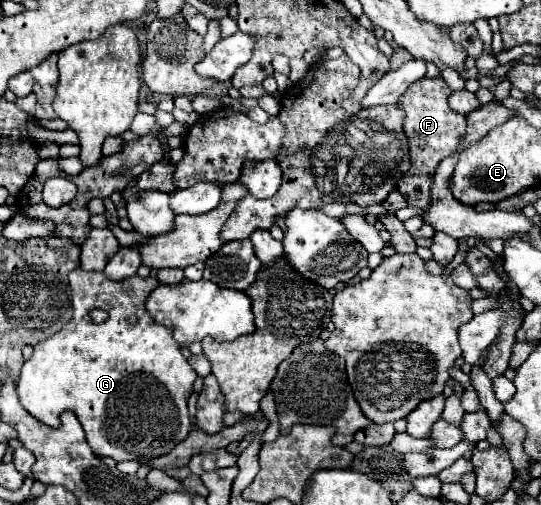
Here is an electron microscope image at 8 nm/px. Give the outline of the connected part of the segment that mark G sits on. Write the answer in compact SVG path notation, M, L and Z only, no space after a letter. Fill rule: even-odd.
M74 269L68 279L72 287L74 315L60 333L38 343L32 359L24 363L16 383L22 407L48 427L60 427L60 415L64 411L72 411L82 423L92 451L96 455L112 457L114 461L134 459L138 463L146 463L170 453L174 445L184 441L192 429L186 399L192 393L196 373L180 353L180 345L176 345L172 331L158 325L144 309L144 301L158 281L154 277L142 279L138 275L124 281L108 281L104 273L84 269ZM92 309L104 309L108 319L94 325L90 319ZM130 317L136 317L136 323L130 323Z

